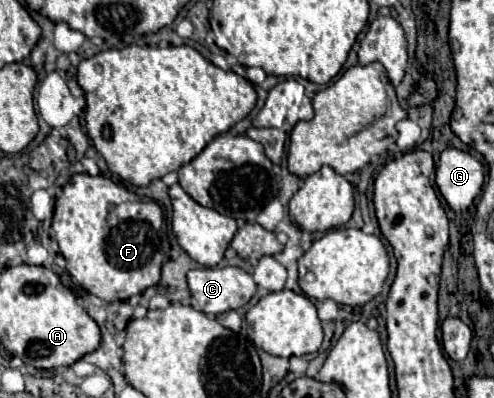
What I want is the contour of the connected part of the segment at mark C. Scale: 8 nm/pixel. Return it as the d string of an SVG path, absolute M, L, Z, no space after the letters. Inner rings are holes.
M234 266L224 268L198 268L188 272L188 288L191 294L191 305L204 314L222 314L228 310L238 310L248 304L256 292L256 282L248 272Z

